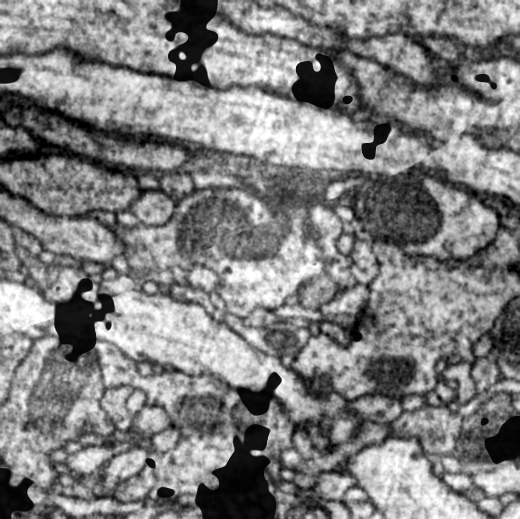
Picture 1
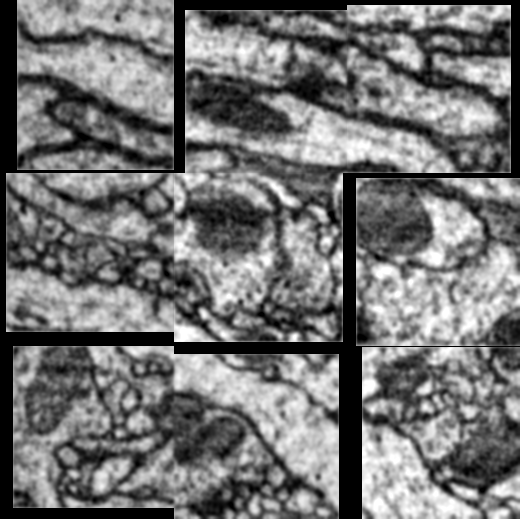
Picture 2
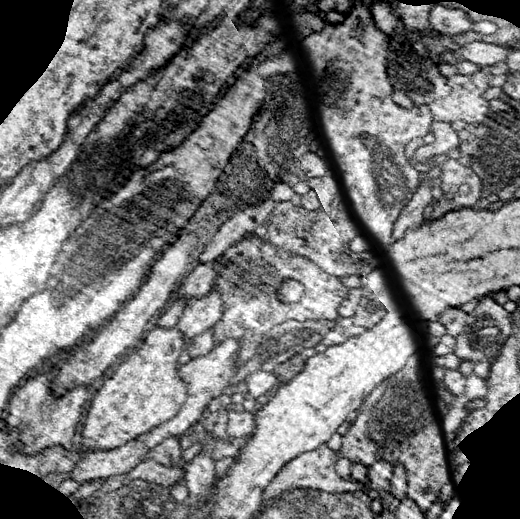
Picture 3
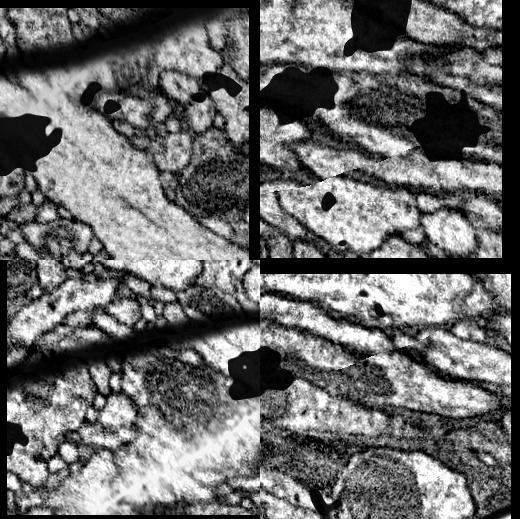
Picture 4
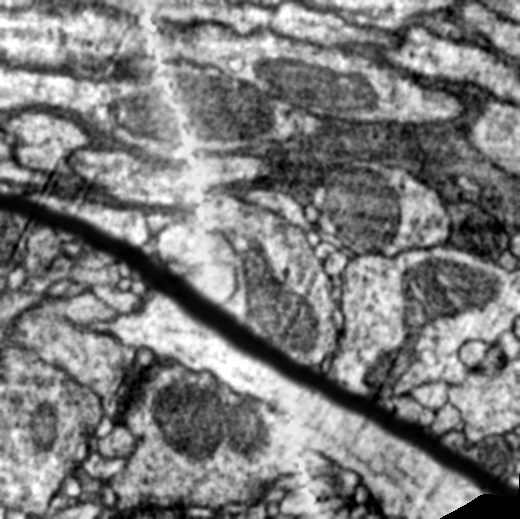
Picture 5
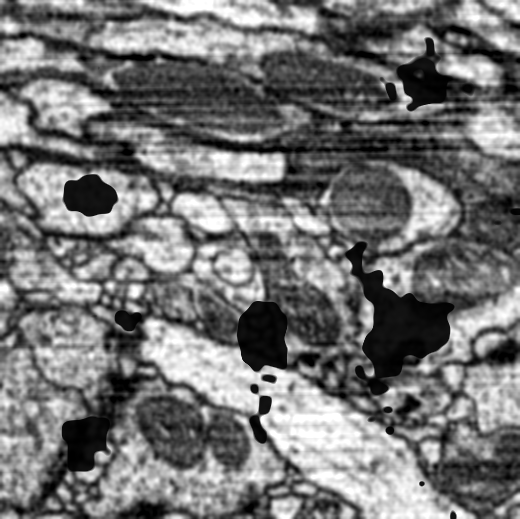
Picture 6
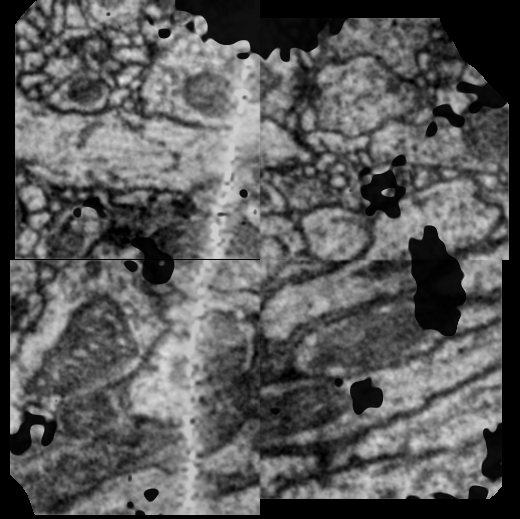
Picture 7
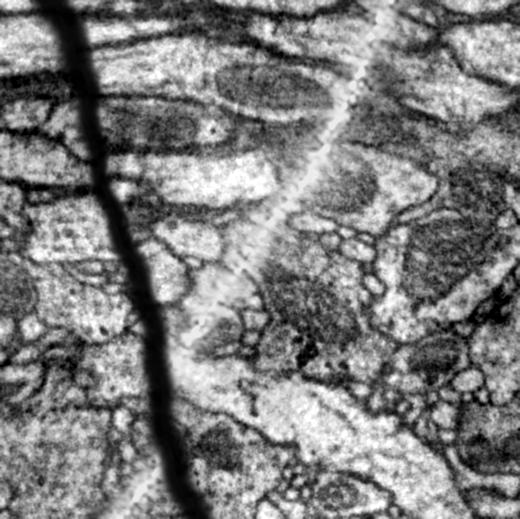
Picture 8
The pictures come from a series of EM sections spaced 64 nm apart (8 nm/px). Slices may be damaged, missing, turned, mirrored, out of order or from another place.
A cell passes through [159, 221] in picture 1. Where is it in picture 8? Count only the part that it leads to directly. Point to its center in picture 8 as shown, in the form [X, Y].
[191, 238]

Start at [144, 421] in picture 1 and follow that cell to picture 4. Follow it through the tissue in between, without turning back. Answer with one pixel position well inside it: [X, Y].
[120, 412]

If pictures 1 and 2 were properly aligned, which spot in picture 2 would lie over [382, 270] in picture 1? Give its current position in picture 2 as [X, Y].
[374, 282]

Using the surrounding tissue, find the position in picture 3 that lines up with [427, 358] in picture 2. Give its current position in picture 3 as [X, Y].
[386, 161]

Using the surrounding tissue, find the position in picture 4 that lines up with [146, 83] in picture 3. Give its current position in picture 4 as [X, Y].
[330, 342]

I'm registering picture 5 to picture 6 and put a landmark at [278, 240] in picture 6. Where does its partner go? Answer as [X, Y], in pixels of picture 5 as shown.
[266, 244]

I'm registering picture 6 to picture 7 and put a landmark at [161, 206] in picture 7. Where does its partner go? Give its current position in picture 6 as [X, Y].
[324, 371]

